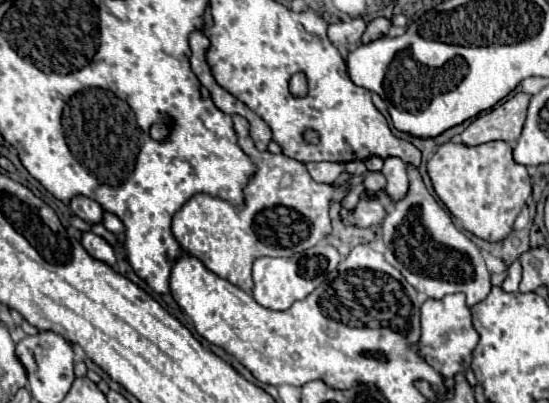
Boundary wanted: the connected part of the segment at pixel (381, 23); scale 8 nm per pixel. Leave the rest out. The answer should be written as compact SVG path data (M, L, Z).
M374 18L374 20L368 24L368 28L366 28L364 36L362 36L362 42L378 40L378 38L384 34L384 30L390 30L390 28L392 28L392 22L390 22L388 18Z

